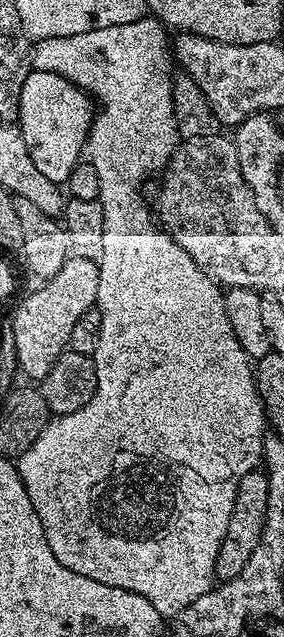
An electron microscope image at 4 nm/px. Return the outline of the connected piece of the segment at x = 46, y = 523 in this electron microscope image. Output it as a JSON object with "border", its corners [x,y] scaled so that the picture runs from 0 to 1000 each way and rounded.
{"border":[[[507,28],[482,35],[440,31],[366,38],[356,47],[310,47],[299,53],[243,53],[229,60],[158,60],[120,71],[120,111],[183,113],[257,129],[342,165],[342,174],[320,190],[320,203],[306,206],[299,245],[356,279],[345,316],[363,325],[363,366],[356,380],[342,386],[349,396],[342,482],[356,493],[356,518],[327,560],[342,581],[342,612],[335,622],[313,625],[299,637],[285,637],[292,728],[229,728],[215,719],[173,722],[130,700],[102,700],[102,706],[67,714],[63,724],[74,727],[67,746],[74,757],[102,776],[102,788],[116,788],[116,801],[130,801],[144,813],[144,826],[173,851],[173,863],[187,863],[201,882],[215,882],[215,889],[243,889],[243,895],[271,901],[299,901],[299,907],[327,907],[327,914],[370,914],[370,920],[468,926],[468,932],[496,932],[496,939],[525,939],[525,945],[539,945],[539,958],[563,961],[577,970],[613,970],[627,961],[651,958],[651,951],[708,939],[708,932],[743,928],[761,915],[757,884],[764,870],[778,863],[778,851],[792,845],[792,832],[806,832],[806,813],[820,807],[835,763],[849,750],[863,750],[863,744],[894,741],[915,733],[926,721],[926,680],[944,664],[940,655],[926,651],[926,633],[898,604],[898,579],[887,567],[849,543],[849,537],[835,537],[835,524],[820,524],[820,512],[806,505],[789,454],[701,422],[694,411],[680,411],[680,405],[665,405],[665,399],[651,399],[651,392],[637,392],[637,386],[609,380],[592,364],[539,350],[521,316],[514,320],[500,305],[489,303],[489,287],[525,281],[542,270],[546,275],[570,272],[637,220],[609,179],[602,152],[609,88],[595,80],[595,57],[588,63],[585,53],[592,55],[577,39],[556,31]]]}

